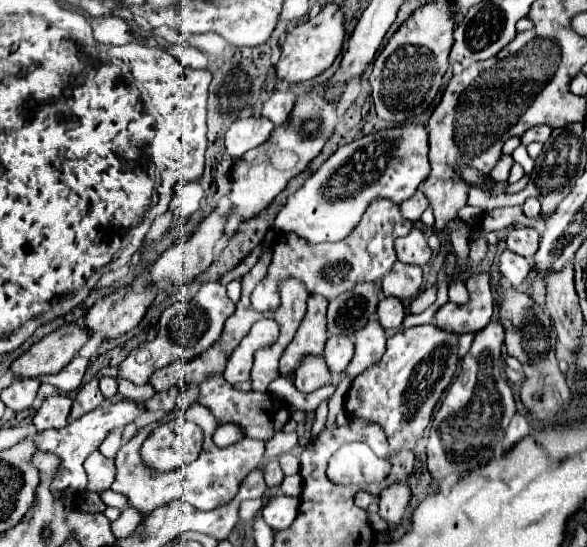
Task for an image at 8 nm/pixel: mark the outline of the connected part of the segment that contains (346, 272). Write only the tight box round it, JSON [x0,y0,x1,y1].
[251,198,413,310]

